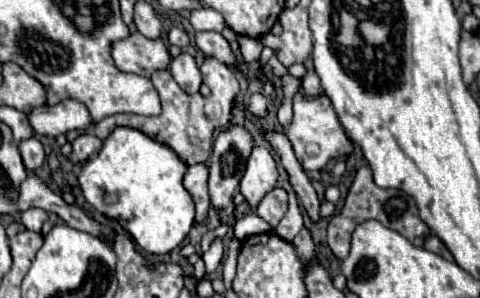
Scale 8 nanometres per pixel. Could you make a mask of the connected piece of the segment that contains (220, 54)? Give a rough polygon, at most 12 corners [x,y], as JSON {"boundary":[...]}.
{"boundary":[[196,32],[196,48],[228,66],[230,44],[218,32]]}

